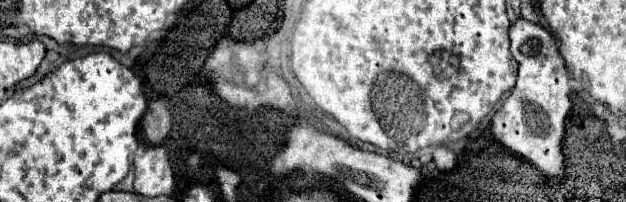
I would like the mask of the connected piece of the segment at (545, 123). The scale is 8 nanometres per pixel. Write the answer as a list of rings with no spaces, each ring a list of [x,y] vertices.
[[[519,18],[509,28],[511,54],[519,64],[519,76],[515,90],[503,102],[503,106],[493,114],[489,132],[511,154],[531,162],[545,176],[563,178],[565,176],[565,156],[561,140],[565,136],[565,118],[571,110],[571,86],[569,74],[565,70],[563,56],[557,50],[557,42],[551,32],[543,26]]]

